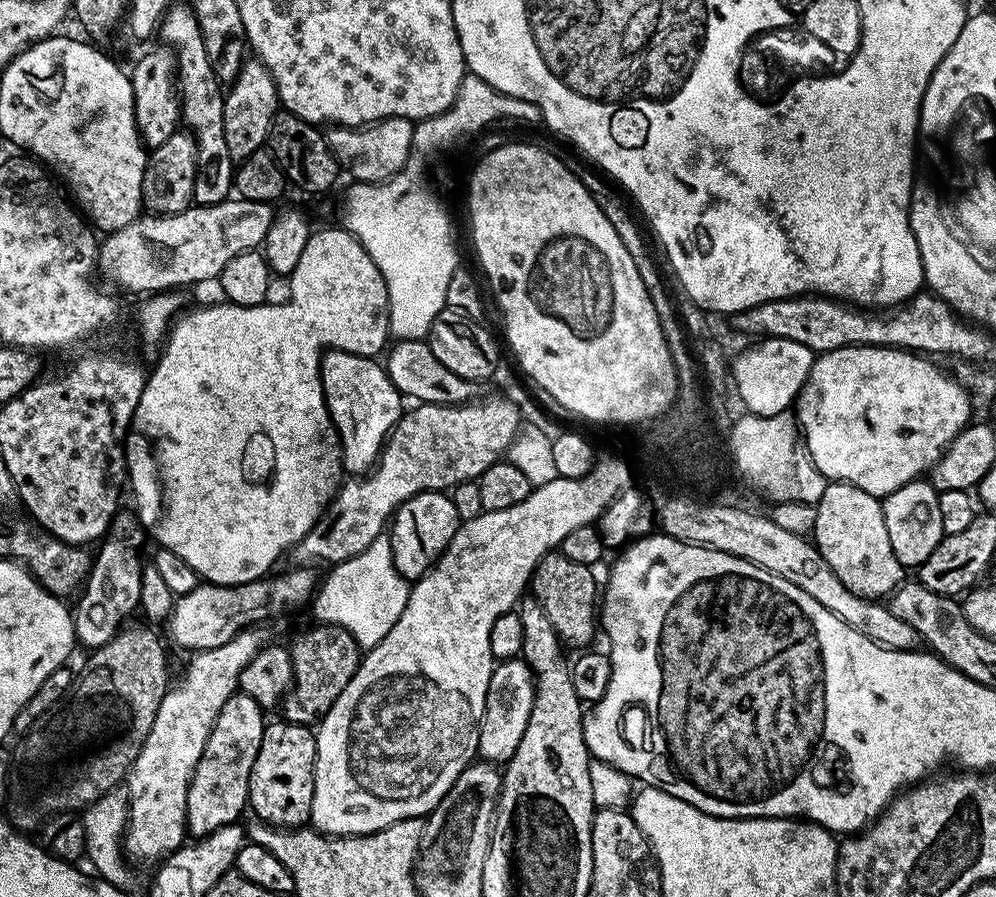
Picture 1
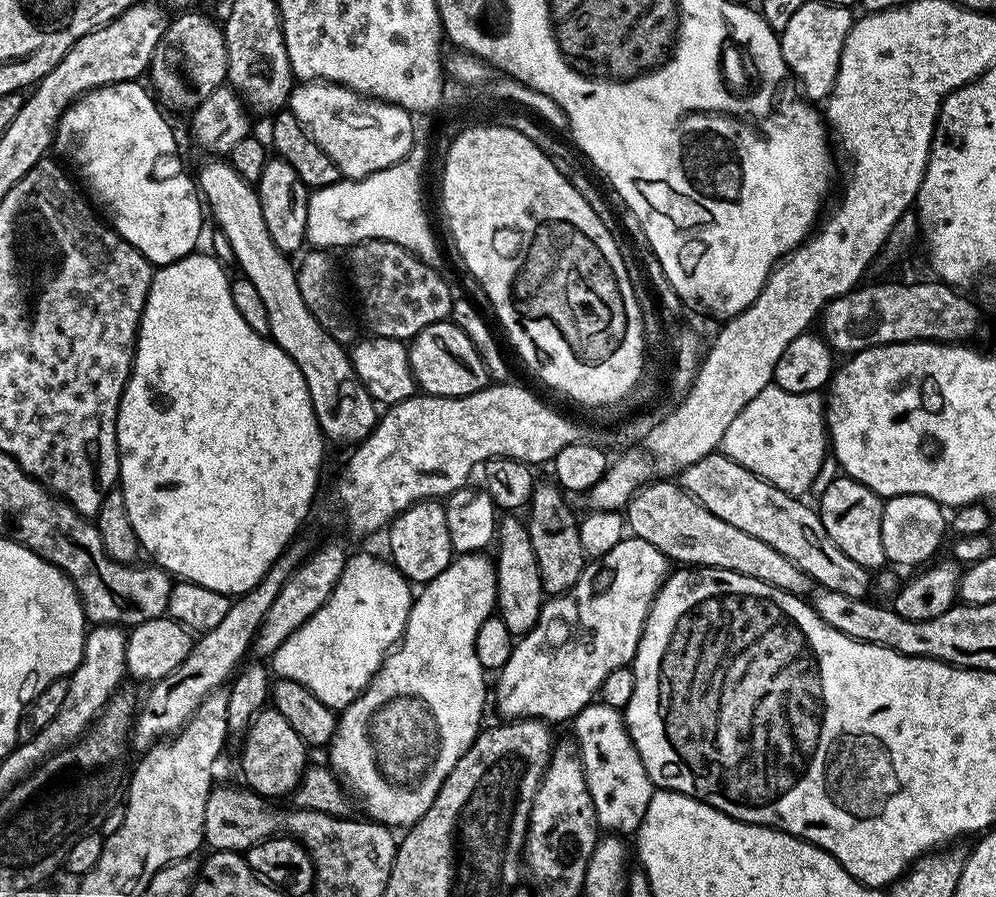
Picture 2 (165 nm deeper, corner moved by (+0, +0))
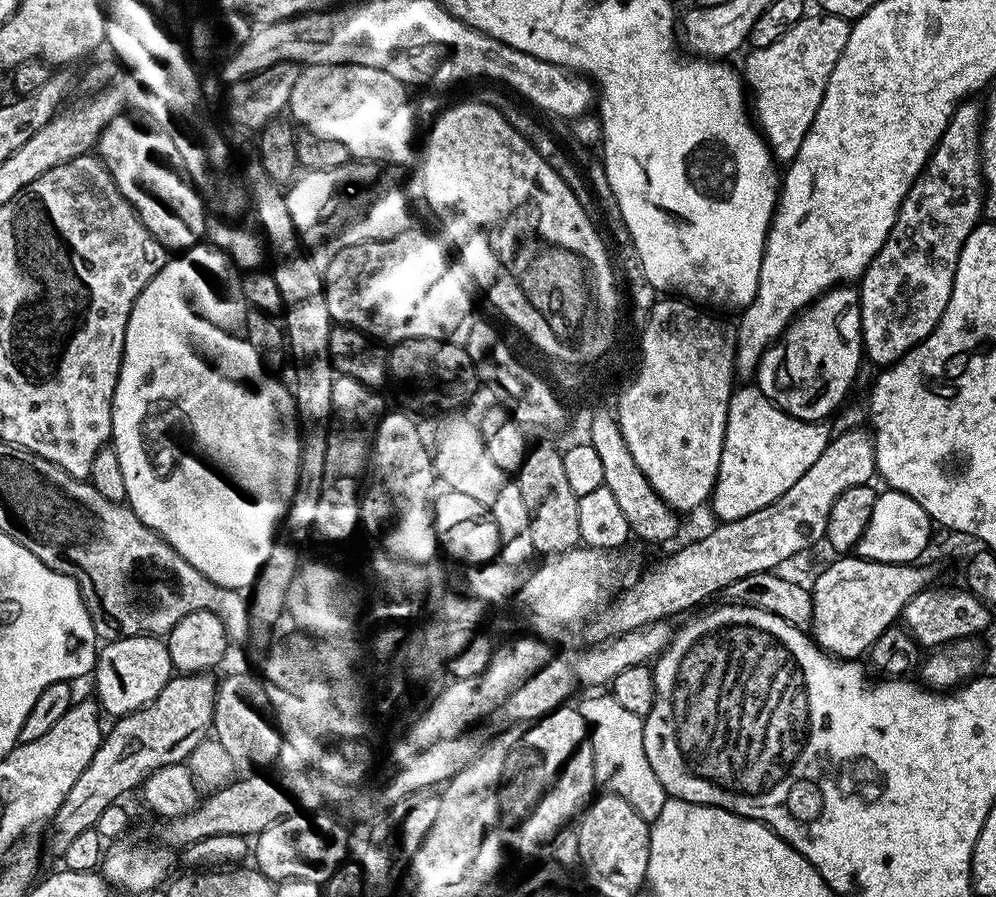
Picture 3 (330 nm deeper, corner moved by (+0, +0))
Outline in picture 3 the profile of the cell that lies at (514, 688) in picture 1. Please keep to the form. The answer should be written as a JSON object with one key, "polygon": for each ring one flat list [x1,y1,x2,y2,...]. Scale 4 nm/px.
{"polygon":[[852,428,841,436,833,435,828,441,826,450,818,454,818,462,814,462,814,466,810,466,810,470,806,470,806,474,802,474,802,478,798,478,798,482,794,482,794,486,790,486,790,490,786,490,782,498,778,498,770,506,754,514,743,516,741,520,721,523,716,526,720,528,713,530,712,536,686,545,681,552,676,552,673,556,666,557,661,564,654,565,637,584,635,581,631,586,623,589,606,612,609,622,617,628,615,631,620,634,634,632,639,628,647,627,648,624,667,621,672,618,668,616,676,616,679,612,684,612,687,608,710,599,715,592,723,593,731,584,750,574,779,569,779,564,784,564,791,556,798,555,811,540,823,541,826,522,830,518,830,506,834,506,838,494,854,486,867,484,873,479,871,476,877,475,876,441,867,431,865,432,860,428]]}

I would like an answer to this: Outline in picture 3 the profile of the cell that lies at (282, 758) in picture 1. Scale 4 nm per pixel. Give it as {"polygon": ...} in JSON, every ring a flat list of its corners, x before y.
{"polygon":[[232,672,217,683,211,727,214,739,230,754,233,765,249,764,252,770,263,769,263,764,275,765,280,758,280,729,271,713,273,697,265,681,257,676]]}

